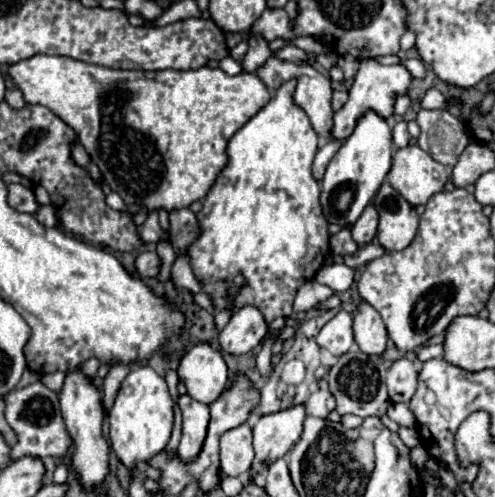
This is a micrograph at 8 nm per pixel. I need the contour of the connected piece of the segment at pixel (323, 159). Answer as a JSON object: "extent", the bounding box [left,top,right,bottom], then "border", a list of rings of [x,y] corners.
{"extent":[312,140,342,180],"border":[[[330,140],[330,142],[326,142],[322,148],[318,148],[316,158],[314,158],[314,164],[312,164],[312,176],[314,176],[316,180],[322,180],[324,172],[326,172],[326,166],[328,166],[328,162],[332,160],[332,156],[338,152],[340,144],[342,144],[342,142],[338,142],[338,140]]]}

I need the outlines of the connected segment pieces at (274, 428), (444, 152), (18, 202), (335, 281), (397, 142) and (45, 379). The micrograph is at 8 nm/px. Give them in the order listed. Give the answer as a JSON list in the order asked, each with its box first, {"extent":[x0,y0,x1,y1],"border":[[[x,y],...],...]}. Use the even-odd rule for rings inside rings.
[{"extent":[252,404,304,474],"border":[[[304,404],[260,416],[258,424],[254,426],[256,458],[252,462],[252,474],[266,470],[268,464],[282,458],[294,446],[294,442],[300,440],[304,418]]]},{"extent":[416,110,470,166],"border":[[[420,110],[416,122],[422,130],[418,146],[436,162],[454,166],[470,142],[466,122],[454,118],[448,110]]]},{"extent":[8,184,38,214],"border":[[[8,184],[8,204],[18,212],[34,214],[38,210],[34,192],[30,188],[24,188],[22,184]]]},{"extent":[316,264,356,292],"border":[[[330,264],[320,268],[320,272],[316,274],[316,280],[320,284],[330,286],[334,292],[344,292],[352,286],[354,276],[356,276],[356,270],[348,268],[346,264]]]},{"extent":[392,120,410,148],"border":[[[406,120],[396,122],[396,126],[394,126],[394,130],[392,130],[392,138],[394,138],[394,146],[396,146],[396,148],[408,146],[410,134],[408,134],[408,122],[406,122]]]},{"extent":[40,372,64,390],"border":[[[50,372],[50,374],[42,374],[40,376],[40,382],[50,388],[50,390],[58,390],[64,382],[64,374],[62,372]]]}]

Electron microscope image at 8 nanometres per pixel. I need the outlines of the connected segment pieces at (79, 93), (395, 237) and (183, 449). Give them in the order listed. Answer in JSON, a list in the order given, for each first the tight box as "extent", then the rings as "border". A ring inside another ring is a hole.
[{"extent":[8,54,270,212],"border":[[[34,54],[10,64],[8,74],[28,104],[44,104],[78,134],[108,186],[118,192],[128,206],[142,204],[150,212],[160,208],[168,212],[174,208],[188,208],[192,202],[202,200],[228,162],[226,146],[230,138],[270,100],[270,92],[256,72],[228,76],[224,70],[208,66],[162,72],[116,70],[68,56]]]},{"extent":[372,182,425,250],"border":[[[388,182],[382,184],[372,204],[380,214],[378,242],[386,250],[404,250],[412,242],[412,236],[416,236],[418,214],[424,213],[425,206],[417,206],[414,210],[414,206],[408,204]]]},{"extent":[178,394,208,460],"border":[[[188,394],[178,396],[178,406],[182,410],[182,440],[178,446],[178,454],[182,460],[194,460],[204,444],[206,428],[208,428],[208,406],[194,400]]]}]

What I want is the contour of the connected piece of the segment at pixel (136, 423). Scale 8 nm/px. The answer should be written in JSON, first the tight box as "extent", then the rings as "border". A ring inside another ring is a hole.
{"extent":[108,364,174,468],"border":[[[142,364],[122,380],[114,406],[108,414],[110,444],[116,456],[122,460],[122,464],[132,468],[134,462],[138,460],[146,462],[166,448],[172,432],[172,418],[174,418],[172,410],[174,400],[168,392],[166,382],[150,366]]]}

